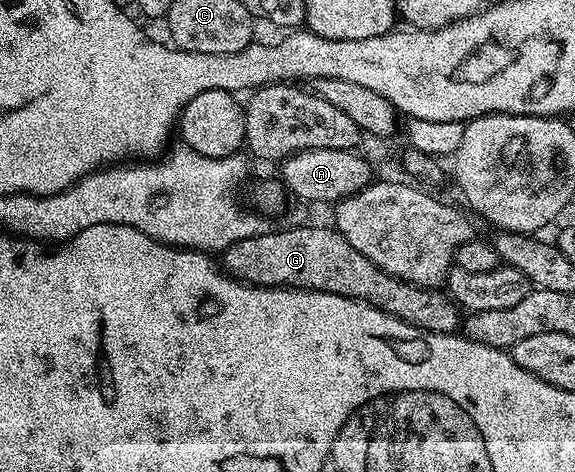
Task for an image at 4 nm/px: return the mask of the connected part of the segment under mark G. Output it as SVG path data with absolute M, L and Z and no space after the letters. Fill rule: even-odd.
M332 225L293 226L278 234L266 232L239 244L231 244L220 255L226 274L251 286L318 290L354 298L371 304L399 320L433 334L451 334L462 325L463 314L448 293L437 288L416 286L399 280L383 268L371 264L363 252L355 252L351 244Z

